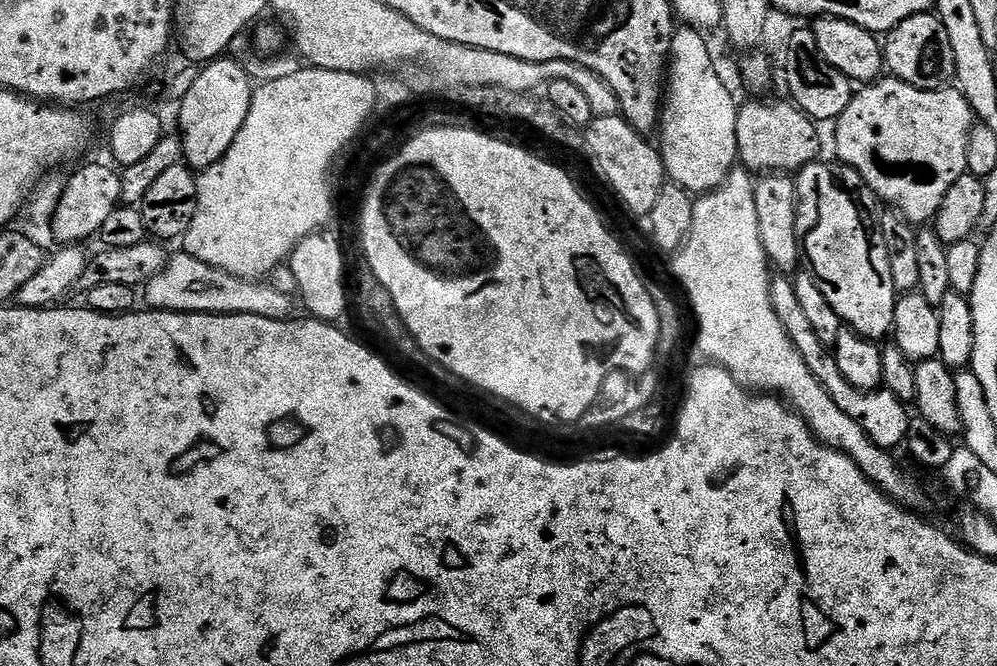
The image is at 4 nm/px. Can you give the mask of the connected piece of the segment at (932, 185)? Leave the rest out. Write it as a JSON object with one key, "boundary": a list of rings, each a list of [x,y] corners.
{"boundary":[[[891,70],[877,71],[874,77],[871,77],[864,85],[860,86],[862,88],[857,87],[855,91],[853,91],[850,102],[846,106],[846,110],[842,110],[840,119],[835,121],[834,124],[834,129],[836,128],[837,154],[840,155],[846,163],[853,164],[853,166],[869,180],[867,183],[871,185],[877,193],[880,191],[882,195],[889,196],[889,201],[895,202],[908,214],[931,213],[942,202],[942,197],[945,196],[946,190],[950,190],[950,186],[955,180],[962,178],[962,174],[969,171],[970,168],[970,138],[974,138],[976,129],[981,123],[981,113],[975,107],[972,100],[969,99],[968,90],[963,79],[947,80],[948,79],[945,79],[943,82],[940,82],[945,82],[945,84],[937,83],[935,86],[921,86],[919,84],[912,84],[909,80],[903,80],[901,76],[895,76]]]}

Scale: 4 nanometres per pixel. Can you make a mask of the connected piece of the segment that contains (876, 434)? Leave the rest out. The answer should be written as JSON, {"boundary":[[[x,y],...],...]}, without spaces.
{"boundary":[[[768,262],[764,265],[764,285],[770,306],[774,310],[774,318],[778,318],[778,326],[782,326],[782,334],[790,338],[790,346],[798,350],[802,357],[802,362],[810,367],[811,373],[818,378],[818,382],[830,394],[845,414],[858,422],[863,428],[863,432],[870,438],[874,445],[884,451],[893,451],[895,447],[900,447],[907,441],[909,432],[909,422],[911,415],[906,412],[905,406],[895,393],[888,389],[878,388],[876,392],[872,390],[860,389],[857,385],[849,382],[842,374],[838,354],[835,347],[827,341],[821,339],[810,323],[810,318],[806,315],[806,310],[802,307],[802,302],[798,299],[798,290],[794,290],[794,282],[791,277],[781,269],[781,265]]]}

